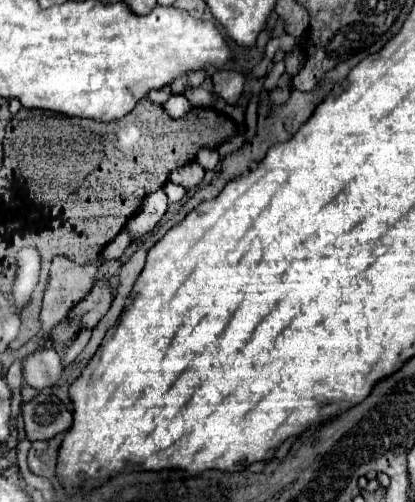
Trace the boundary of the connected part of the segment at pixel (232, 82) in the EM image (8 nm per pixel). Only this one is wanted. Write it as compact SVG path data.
M220 70L220 72L212 72L210 80L214 84L212 92L222 98L226 104L236 104L240 94L242 94L242 84L244 84L244 76L232 70Z

